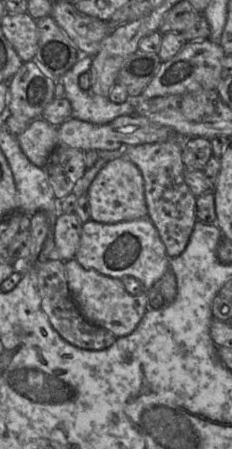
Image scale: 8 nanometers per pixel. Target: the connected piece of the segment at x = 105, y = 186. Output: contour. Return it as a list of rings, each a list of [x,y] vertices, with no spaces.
[[[121,156],[109,160],[88,189],[91,219],[105,224],[148,218],[144,180],[139,168]]]

